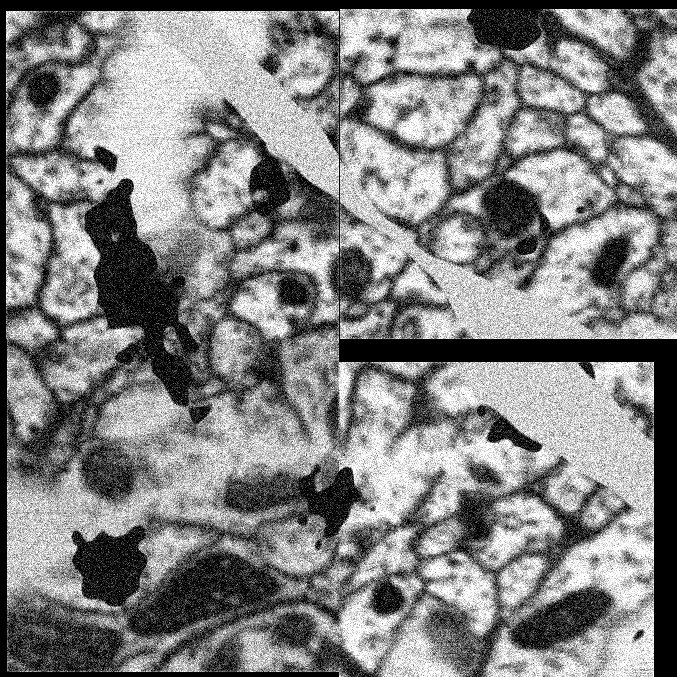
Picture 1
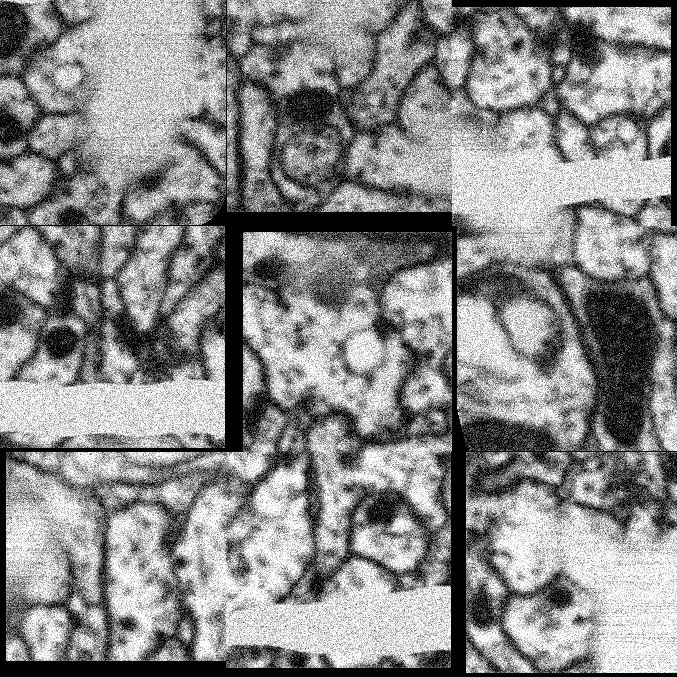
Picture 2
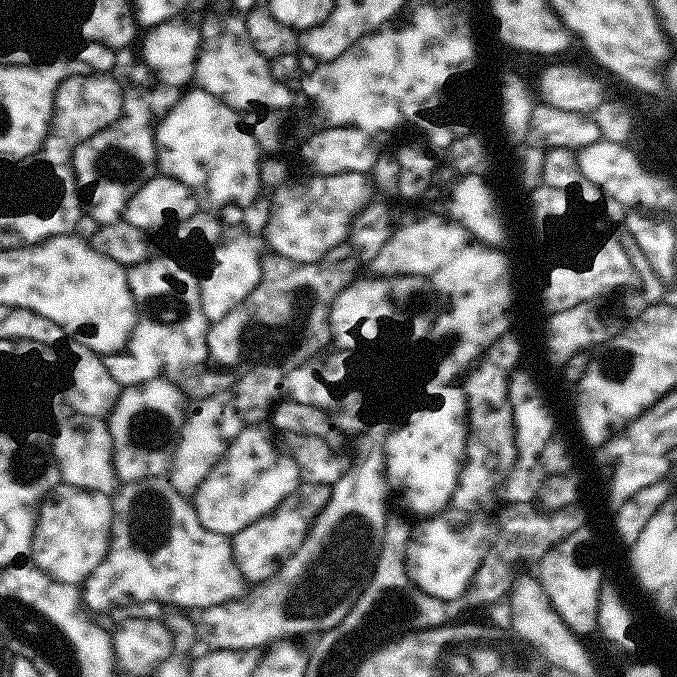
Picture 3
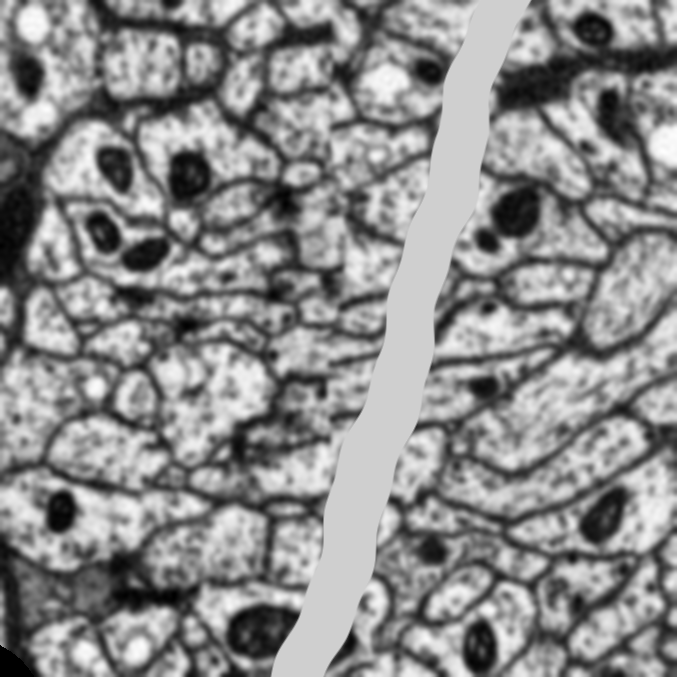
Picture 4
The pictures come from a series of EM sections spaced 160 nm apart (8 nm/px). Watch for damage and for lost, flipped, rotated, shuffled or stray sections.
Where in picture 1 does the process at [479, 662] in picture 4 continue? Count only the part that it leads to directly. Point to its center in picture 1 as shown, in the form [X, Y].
[79, 283]

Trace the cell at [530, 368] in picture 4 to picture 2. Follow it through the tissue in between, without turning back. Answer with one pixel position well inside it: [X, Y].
[356, 453]

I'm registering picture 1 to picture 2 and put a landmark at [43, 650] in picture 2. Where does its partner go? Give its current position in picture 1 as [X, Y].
[509, 534]

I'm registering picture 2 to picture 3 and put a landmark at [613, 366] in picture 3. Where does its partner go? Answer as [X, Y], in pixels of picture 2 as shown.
[174, 593]

